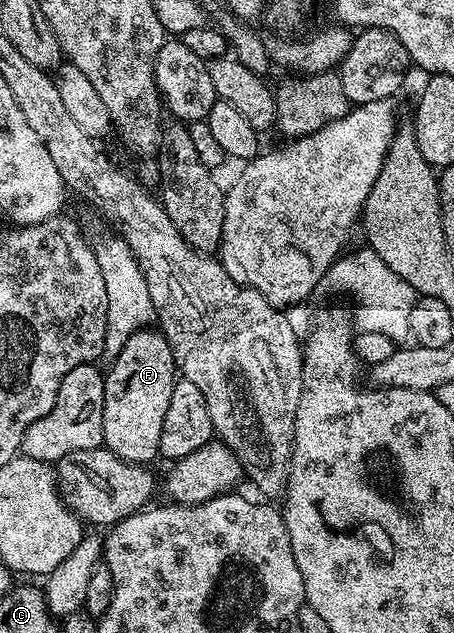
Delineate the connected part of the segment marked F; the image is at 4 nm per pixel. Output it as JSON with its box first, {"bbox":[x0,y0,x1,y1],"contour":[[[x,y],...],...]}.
{"bbox":[102,331,176,466],"contour":[[[139,331],[133,333],[124,343],[120,355],[116,355],[116,359],[104,373],[106,382],[104,383],[104,435],[102,436],[102,445],[114,452],[117,457],[124,459],[128,463],[136,463],[137,465],[145,466],[149,466],[151,464],[150,461],[159,460],[160,454],[158,448],[160,447],[160,431],[164,427],[164,415],[168,411],[168,399],[172,399],[172,387],[176,380],[174,356],[168,347],[165,337],[162,336],[161,332],[150,332],[151,331]]]}

